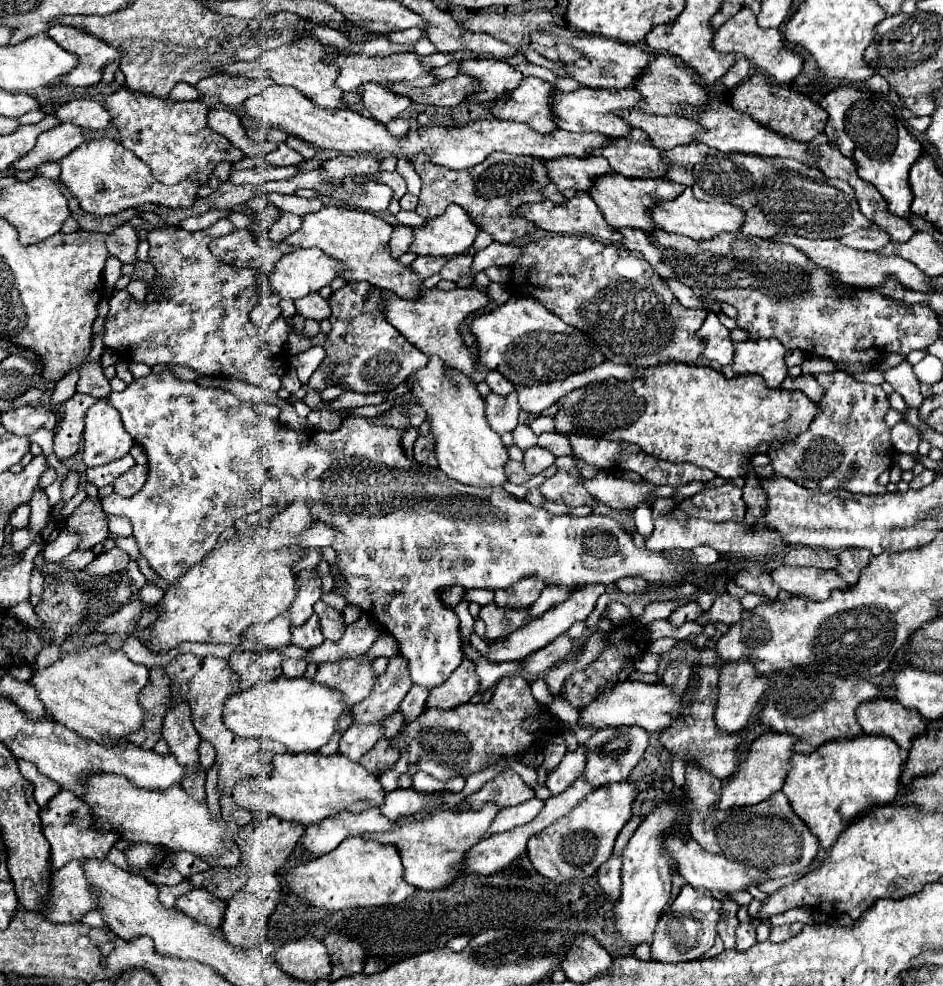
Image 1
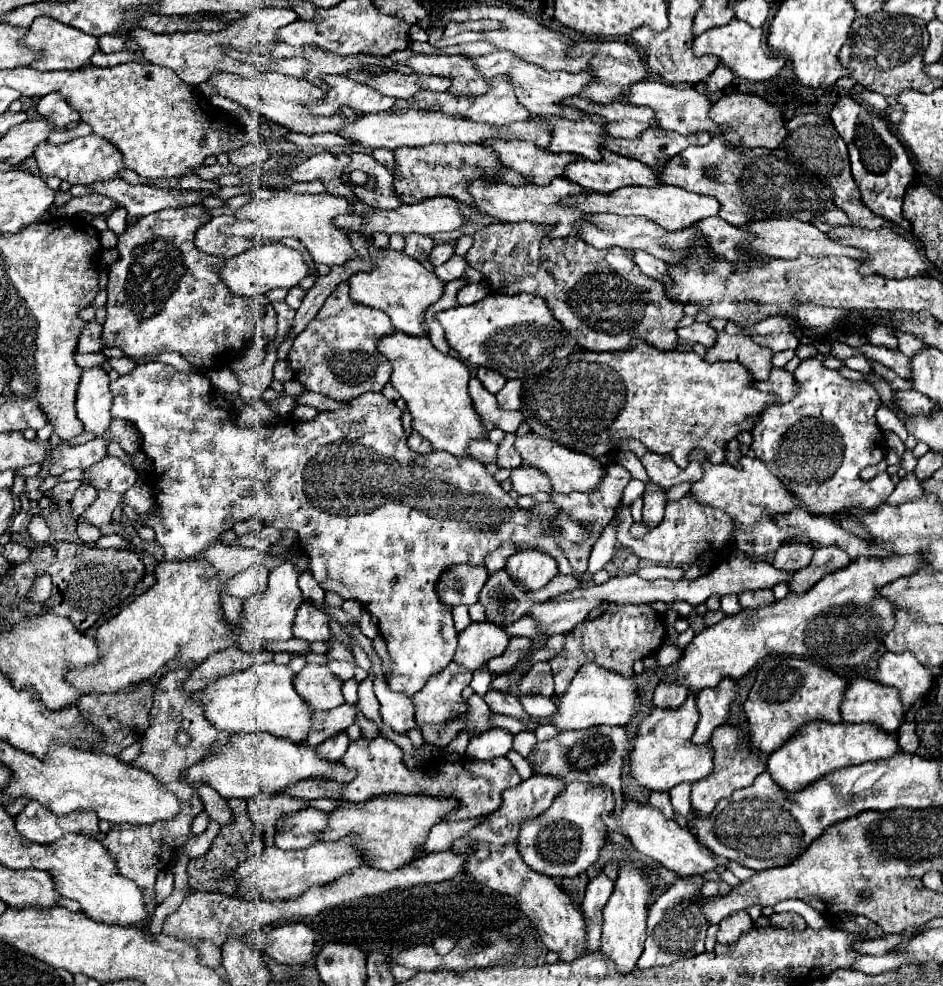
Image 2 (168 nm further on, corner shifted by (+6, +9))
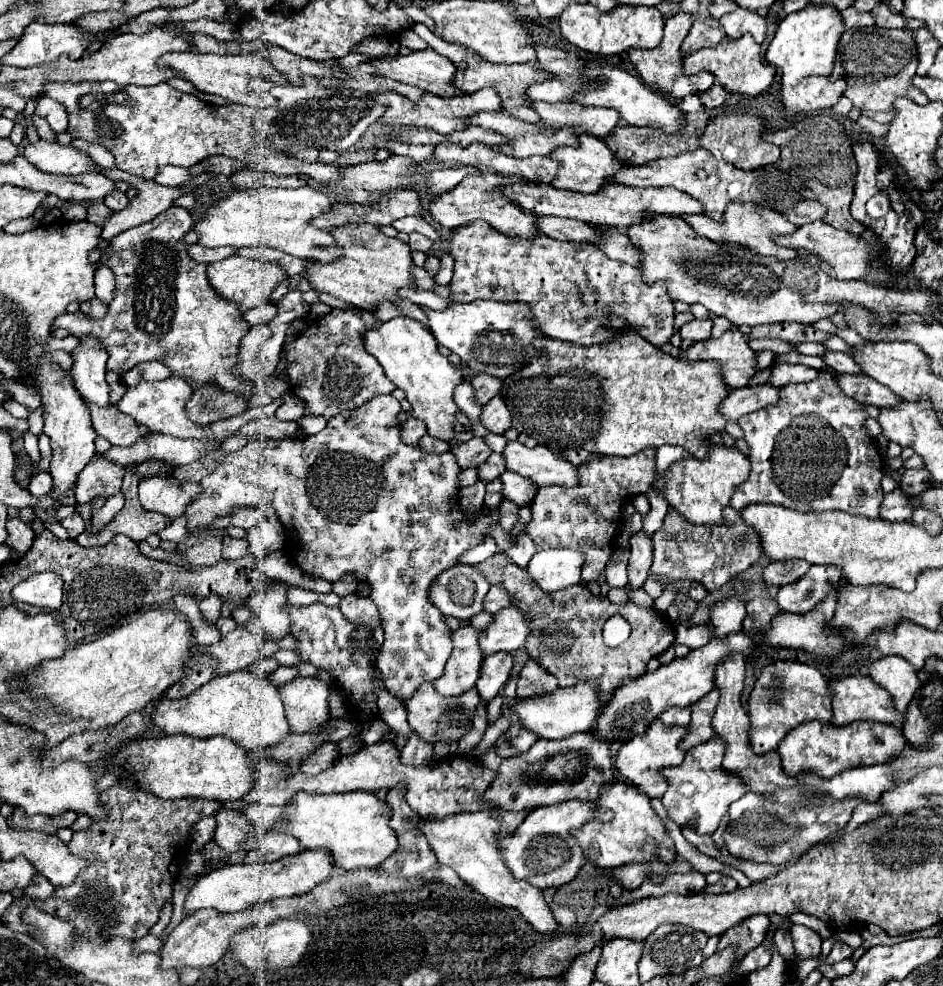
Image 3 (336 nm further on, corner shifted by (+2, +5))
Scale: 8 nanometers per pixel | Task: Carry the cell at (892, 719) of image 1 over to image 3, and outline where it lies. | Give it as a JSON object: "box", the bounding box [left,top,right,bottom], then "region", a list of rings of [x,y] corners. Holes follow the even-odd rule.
{"box":[830,676,900,726],"region":[[[868,676],[836,678],[830,680],[830,688],[834,692],[832,724],[836,726],[844,726],[856,720],[874,720],[888,724],[896,724],[900,720],[890,694],[882,686],[874,684]]]}

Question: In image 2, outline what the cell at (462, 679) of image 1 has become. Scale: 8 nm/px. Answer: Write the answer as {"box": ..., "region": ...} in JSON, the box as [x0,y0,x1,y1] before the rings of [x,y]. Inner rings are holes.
{"box":[412,664,472,726],"region":[[[458,664],[446,666],[442,672],[430,676],[422,690],[412,696],[414,716],[418,726],[442,724],[454,720],[466,712],[462,690],[470,684],[472,672],[458,668]]]}

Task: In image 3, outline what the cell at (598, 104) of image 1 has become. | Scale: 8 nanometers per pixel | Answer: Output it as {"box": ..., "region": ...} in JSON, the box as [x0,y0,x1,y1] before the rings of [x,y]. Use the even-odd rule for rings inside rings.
{"box":[412,24,550,122],"region":[[[416,24],[412,28],[422,40],[426,40],[438,54],[450,58],[456,66],[456,76],[454,76],[454,84],[458,90],[462,92],[476,92],[480,88],[494,88],[500,98],[502,98],[502,108],[524,122],[538,122],[538,114],[534,112],[534,108],[530,108],[530,98],[526,96],[526,88],[530,88],[530,84],[542,84],[542,80],[550,80],[548,72],[542,72],[540,68],[532,66],[532,64],[512,64],[512,66],[504,66],[504,64],[492,64],[488,60],[482,60],[482,56],[476,56],[476,52],[470,52],[470,48],[462,48],[460,44],[446,44],[446,40],[434,36],[424,24]]]}

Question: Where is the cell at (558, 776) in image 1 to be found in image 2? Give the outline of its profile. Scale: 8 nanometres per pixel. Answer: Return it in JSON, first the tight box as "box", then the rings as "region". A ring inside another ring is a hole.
{"box":[450,776,586,962],"region":[[[530,776],[522,784],[506,790],[502,794],[502,804],[496,812],[488,814],[478,826],[474,826],[466,836],[456,840],[450,850],[456,854],[466,854],[466,864],[462,872],[472,876],[474,882],[498,892],[516,898],[520,910],[530,918],[532,926],[540,934],[540,940],[554,952],[560,952],[560,960],[572,962],[586,950],[586,924],[582,914],[574,908],[568,894],[562,892],[556,882],[528,868],[522,856],[516,850],[518,826],[526,818],[540,816],[542,810],[548,810],[558,792],[564,788],[562,780],[546,780],[544,776]]]}

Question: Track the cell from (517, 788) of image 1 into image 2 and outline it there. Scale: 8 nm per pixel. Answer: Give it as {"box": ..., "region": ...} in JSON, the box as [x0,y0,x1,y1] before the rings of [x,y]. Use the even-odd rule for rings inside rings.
{"box":[286,736,522,822],"region":[[[376,736],[372,740],[360,738],[348,746],[348,750],[342,756],[342,762],[346,768],[356,772],[356,778],[350,780],[350,784],[336,784],[334,780],[304,780],[298,782],[296,786],[286,788],[286,796],[290,798],[302,798],[302,800],[314,800],[314,798],[346,798],[352,802],[362,802],[368,800],[370,796],[378,794],[426,794],[426,796],[442,796],[442,798],[454,798],[458,800],[458,808],[452,810],[446,820],[456,822],[456,820],[466,820],[466,818],[476,818],[476,816],[486,816],[494,810],[500,808],[502,804],[502,792],[506,788],[518,786],[522,778],[514,770],[514,766],[506,758],[492,758],[486,762],[478,760],[444,760],[440,762],[434,770],[422,772],[422,770],[408,770],[404,764],[404,754],[402,750],[388,738]]]}

